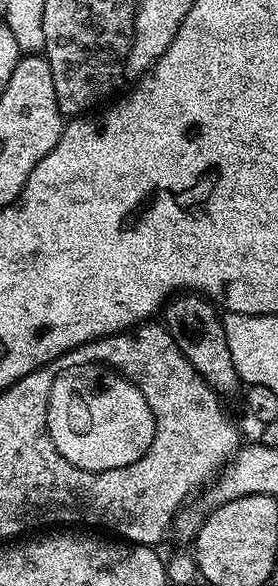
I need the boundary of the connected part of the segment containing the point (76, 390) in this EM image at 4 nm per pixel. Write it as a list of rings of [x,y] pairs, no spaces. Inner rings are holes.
[[[80,366],[62,371],[54,379],[53,389],[46,397],[46,427],[56,451],[69,464],[87,472],[107,472],[137,461],[150,447],[156,431],[155,417],[149,403],[135,383],[115,373],[104,382],[98,381],[104,373],[104,369]]]

